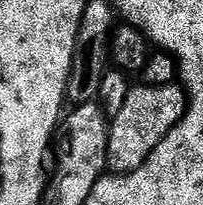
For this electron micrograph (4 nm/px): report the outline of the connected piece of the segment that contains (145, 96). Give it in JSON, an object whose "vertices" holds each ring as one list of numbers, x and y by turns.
{"vertices":[[146,83,136,84,129,91,121,111,110,118,110,131,108,133,108,161,107,169,112,174,131,173,153,155,157,143,177,127,177,123,187,110,187,91,182,84,153,87]]}

